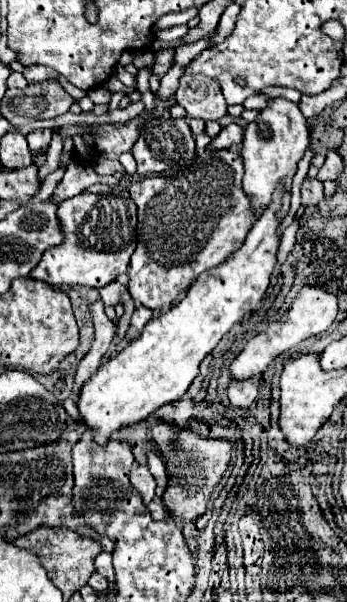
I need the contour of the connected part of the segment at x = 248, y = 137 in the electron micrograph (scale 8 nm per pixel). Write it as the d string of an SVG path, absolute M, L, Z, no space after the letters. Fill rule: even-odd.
M272 98L268 108L260 112L260 116L250 122L244 130L242 140L242 162L244 162L244 178L242 188L246 196L250 198L250 208L254 210L256 218L266 210L266 206L272 202L272 194L282 186L282 206L278 210L278 220L284 220L290 210L290 188L292 178L296 174L296 166L302 160L304 152L308 148L308 126L306 118L302 116L298 104L284 100L284 98Z

